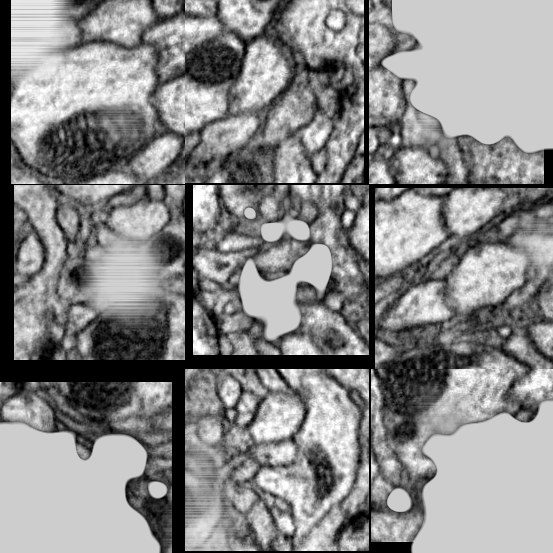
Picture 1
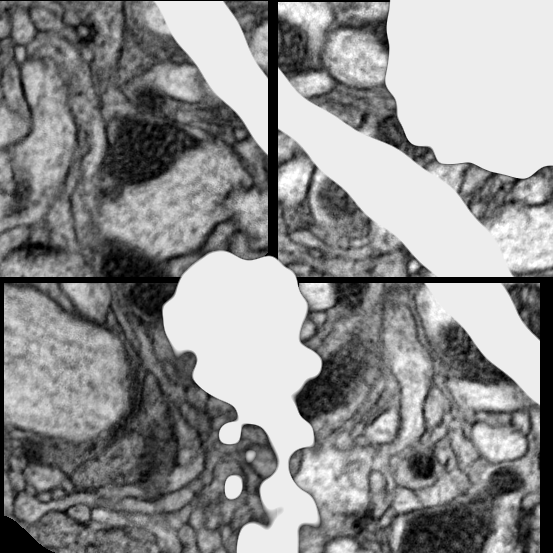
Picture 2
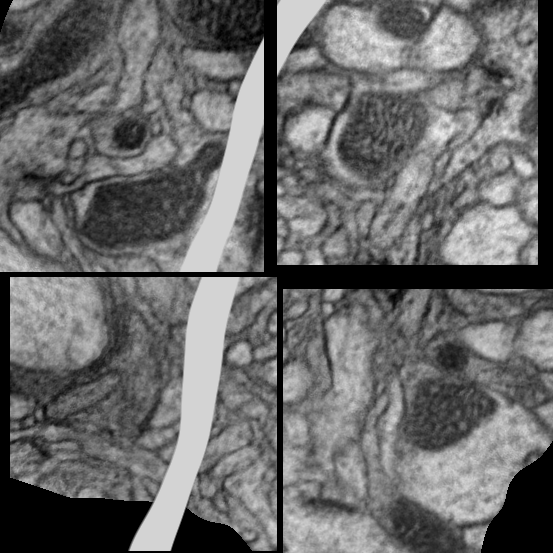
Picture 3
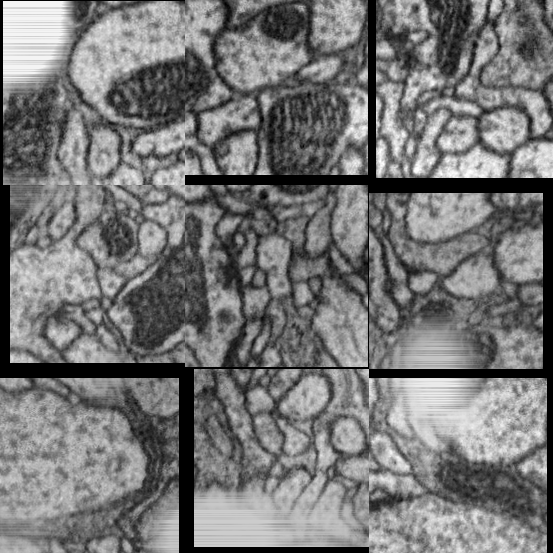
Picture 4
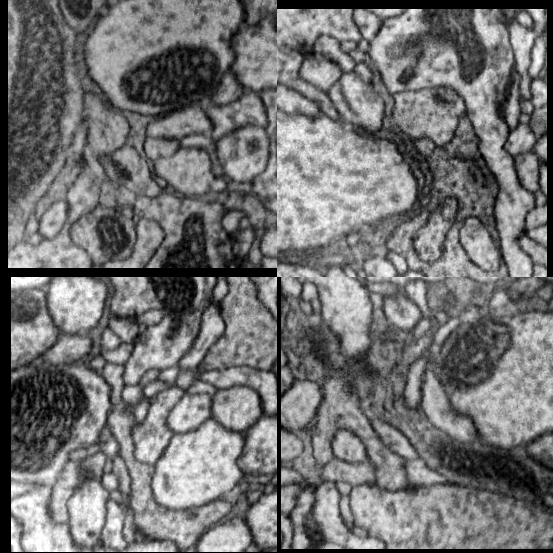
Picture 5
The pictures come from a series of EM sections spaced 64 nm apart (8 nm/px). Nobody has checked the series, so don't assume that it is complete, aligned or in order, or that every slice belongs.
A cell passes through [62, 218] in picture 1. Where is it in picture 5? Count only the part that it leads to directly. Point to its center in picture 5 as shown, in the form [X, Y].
[107, 129]

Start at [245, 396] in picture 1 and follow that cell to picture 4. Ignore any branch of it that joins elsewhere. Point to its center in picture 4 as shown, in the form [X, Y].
[286, 378]

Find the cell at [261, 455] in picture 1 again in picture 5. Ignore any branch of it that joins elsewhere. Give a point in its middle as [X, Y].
[347, 446]

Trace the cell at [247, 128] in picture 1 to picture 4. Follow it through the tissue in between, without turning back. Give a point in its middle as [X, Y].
[324, 68]

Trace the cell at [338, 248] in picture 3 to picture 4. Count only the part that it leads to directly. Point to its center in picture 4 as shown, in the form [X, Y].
[318, 236]

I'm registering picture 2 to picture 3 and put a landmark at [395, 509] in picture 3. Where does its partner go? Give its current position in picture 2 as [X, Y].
[103, 247]

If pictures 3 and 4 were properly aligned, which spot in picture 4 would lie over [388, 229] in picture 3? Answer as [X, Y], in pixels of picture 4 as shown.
[351, 228]

